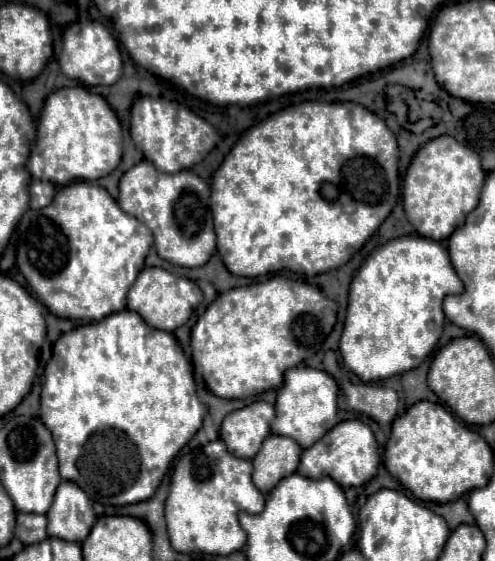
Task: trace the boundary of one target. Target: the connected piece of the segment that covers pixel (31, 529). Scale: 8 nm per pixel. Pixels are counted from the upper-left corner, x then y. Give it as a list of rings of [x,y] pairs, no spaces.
[[[18,513],[16,515],[16,537],[24,545],[44,541],[46,535],[46,515],[36,513]]]

